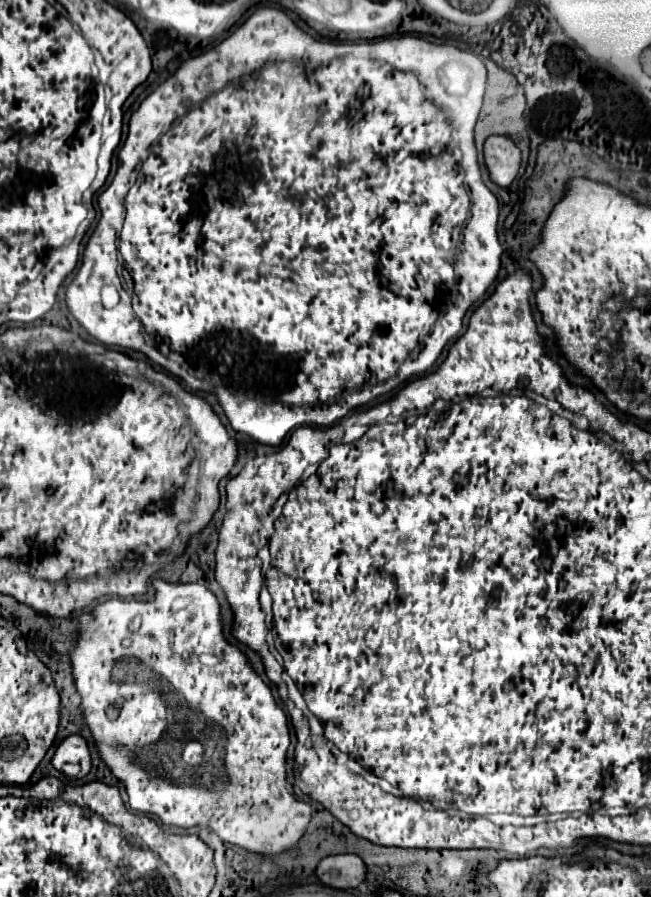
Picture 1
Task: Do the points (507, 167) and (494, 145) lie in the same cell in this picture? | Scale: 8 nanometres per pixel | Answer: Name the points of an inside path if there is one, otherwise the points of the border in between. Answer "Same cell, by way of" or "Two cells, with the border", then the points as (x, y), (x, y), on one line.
Same cell, by way of (502, 156)

